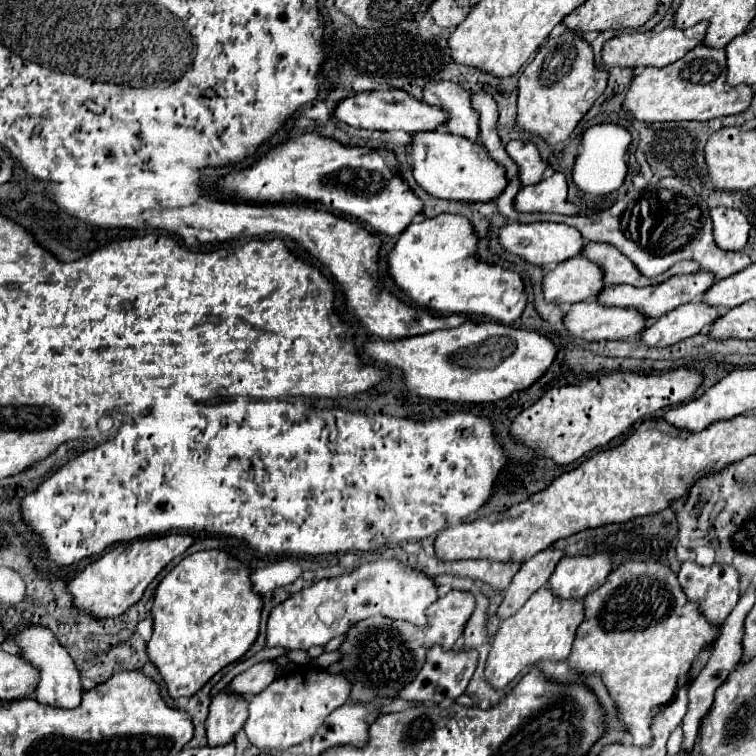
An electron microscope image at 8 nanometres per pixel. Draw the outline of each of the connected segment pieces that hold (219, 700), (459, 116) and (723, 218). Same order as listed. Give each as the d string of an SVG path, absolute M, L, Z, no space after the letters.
M218 692L210 704L210 714L206 718L208 746L230 744L236 732L244 726L246 718L248 718L248 700Z
M438 82L432 86L426 86L424 90L424 102L430 106L436 106L448 114L448 122L442 126L450 134L464 136L472 142L480 142L480 114L472 106L472 94L468 96L466 90L462 90L458 84L452 82Z
M718 206L710 210L710 218L714 222L714 242L720 250L736 252L746 246L750 226L740 210Z

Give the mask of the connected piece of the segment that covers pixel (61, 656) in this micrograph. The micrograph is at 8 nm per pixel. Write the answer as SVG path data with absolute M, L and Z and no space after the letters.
M42 624L16 626L14 632L10 632L6 640L16 644L18 656L38 670L38 684L36 684L36 690L34 690L38 702L44 702L44 704L50 704L50 706L60 706L60 708L76 708L80 704L80 694L82 694L80 674L76 670L74 660L58 644L58 640L56 640L56 636L52 634L50 628L46 628Z

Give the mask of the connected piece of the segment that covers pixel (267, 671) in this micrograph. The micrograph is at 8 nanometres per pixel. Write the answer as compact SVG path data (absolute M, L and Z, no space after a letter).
M260 662L248 668L246 672L234 676L230 688L240 690L240 694L260 694L264 688L270 686L274 678L276 678L276 664Z

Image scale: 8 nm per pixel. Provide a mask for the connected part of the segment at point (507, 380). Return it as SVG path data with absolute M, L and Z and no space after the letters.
M464 322L450 330L400 340L368 340L362 350L374 362L398 368L408 392L460 404L496 402L524 390L548 370L556 356L556 346L542 334L496 322Z

